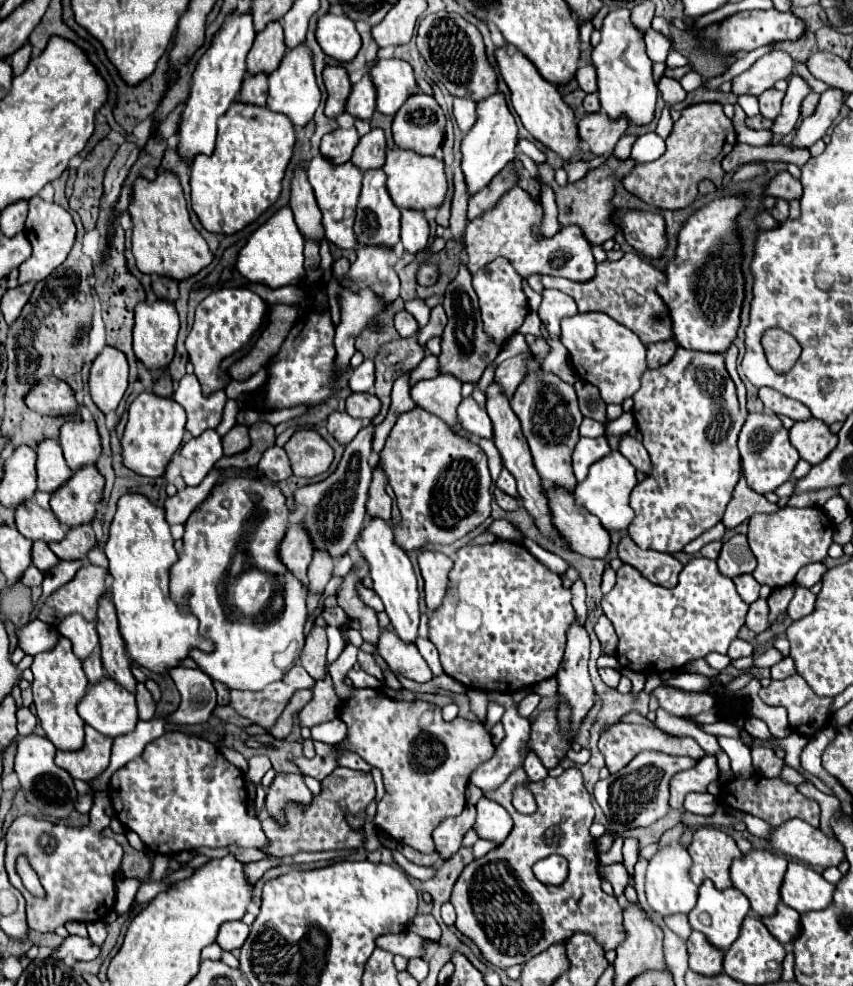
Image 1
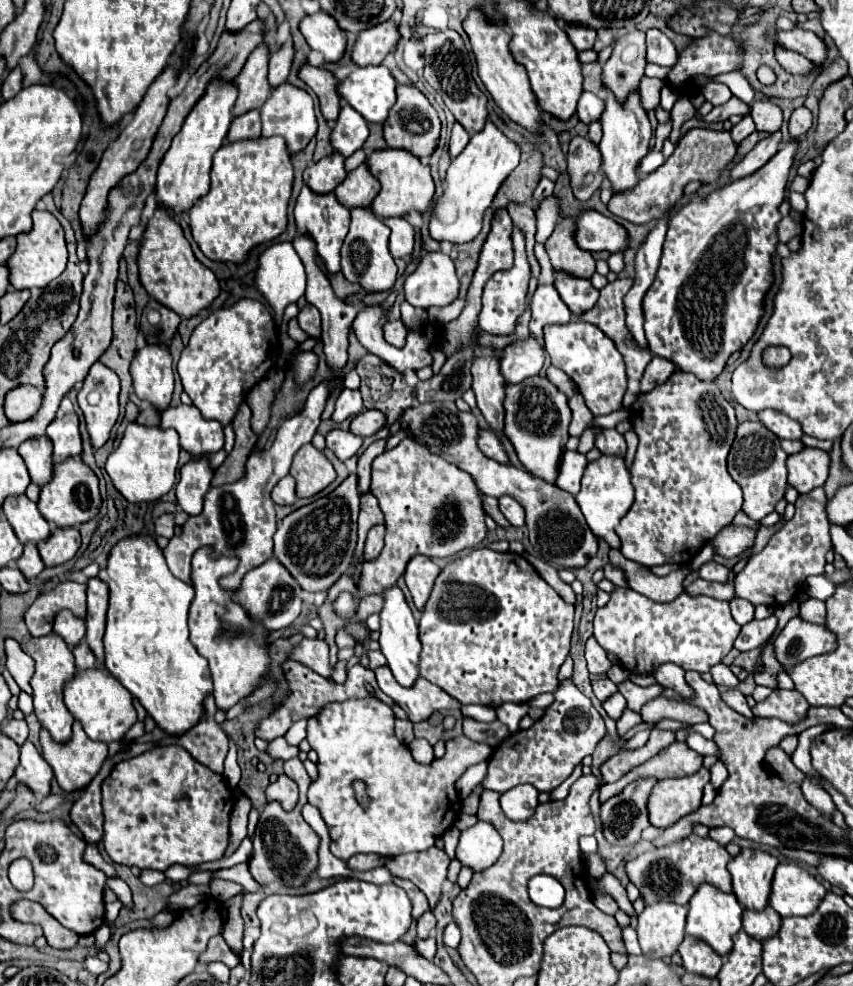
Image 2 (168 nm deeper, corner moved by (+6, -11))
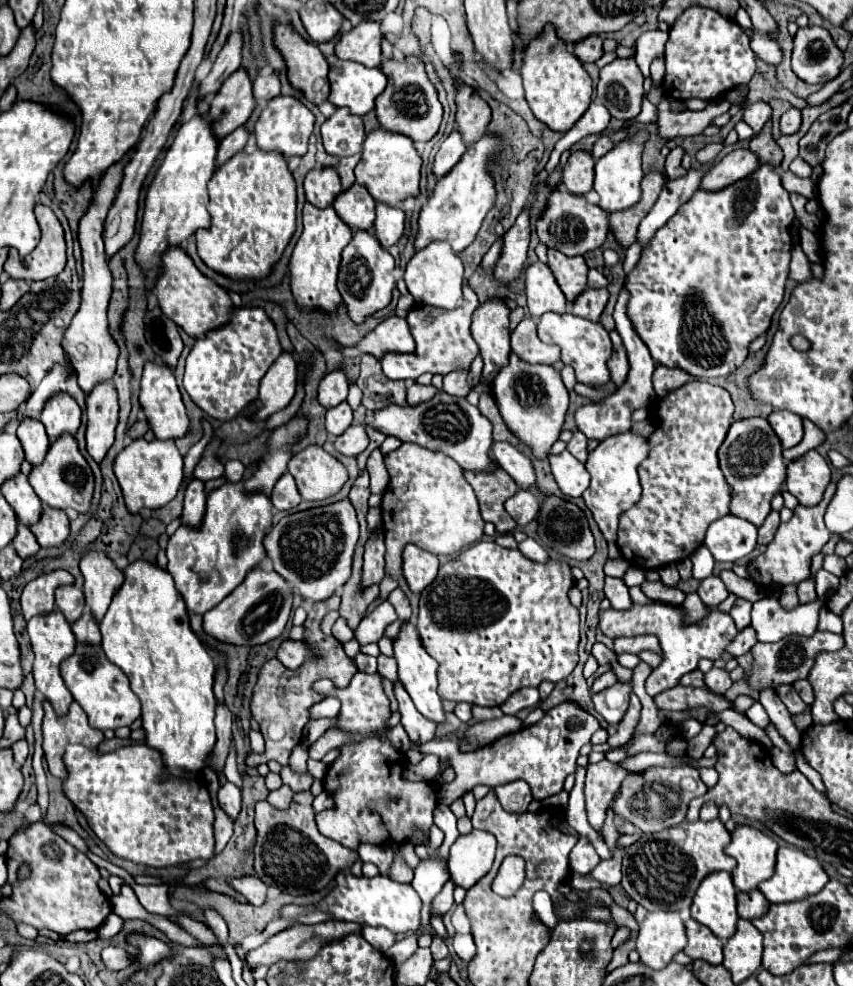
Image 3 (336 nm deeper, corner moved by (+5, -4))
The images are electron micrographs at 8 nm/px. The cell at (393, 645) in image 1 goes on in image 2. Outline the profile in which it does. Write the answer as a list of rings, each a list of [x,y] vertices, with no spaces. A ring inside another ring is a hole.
[[[382,666],[376,672],[378,686],[384,694],[388,694],[406,714],[410,722],[426,722],[434,712],[446,710],[446,708],[460,708],[458,700],[452,696],[446,696],[438,686],[430,684],[424,678],[418,678],[418,688],[402,688],[390,668]]]

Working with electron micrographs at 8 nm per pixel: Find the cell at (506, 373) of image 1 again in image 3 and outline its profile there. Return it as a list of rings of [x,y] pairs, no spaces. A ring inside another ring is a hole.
[[[523,319],[511,331],[511,353],[527,363],[555,363],[559,361],[559,347],[547,345],[537,337],[537,327],[533,319]]]

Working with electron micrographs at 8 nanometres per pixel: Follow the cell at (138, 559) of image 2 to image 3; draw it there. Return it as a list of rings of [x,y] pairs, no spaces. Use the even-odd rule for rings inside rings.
[[[137,559],[133,563],[129,563],[125,569],[123,569],[123,575],[125,575],[125,581],[121,583],[121,587],[117,589],[111,605],[109,605],[109,611],[107,615],[103,617],[103,621],[99,623],[101,627],[101,649],[103,653],[107,655],[107,659],[111,663],[115,663],[117,667],[123,669],[123,673],[129,677],[131,681],[131,689],[133,693],[139,697],[141,701],[141,717],[143,717],[143,729],[147,733],[147,745],[153,747],[153,749],[159,749],[163,753],[163,761],[165,761],[165,767],[169,773],[177,773],[181,775],[183,771],[191,771],[191,773],[199,773],[203,767],[205,767],[205,757],[207,753],[213,749],[215,745],[215,695],[213,695],[213,675],[215,675],[215,661],[213,657],[209,655],[209,651],[203,647],[203,643],[199,641],[199,637],[193,633],[191,625],[189,625],[189,613],[187,613],[187,607],[185,607],[185,601],[183,601],[183,595],[175,589],[175,581],[173,577],[169,575],[167,569],[161,569],[157,563],[151,563],[151,561],[145,561],[145,559]]]

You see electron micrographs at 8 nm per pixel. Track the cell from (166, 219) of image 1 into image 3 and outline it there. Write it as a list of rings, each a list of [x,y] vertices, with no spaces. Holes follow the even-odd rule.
[[[183,247],[167,249],[167,253],[163,253],[163,273],[155,279],[151,293],[157,297],[161,311],[193,337],[201,337],[209,329],[225,325],[229,319],[227,313],[231,313],[233,307],[227,291],[213,279],[205,277]]]

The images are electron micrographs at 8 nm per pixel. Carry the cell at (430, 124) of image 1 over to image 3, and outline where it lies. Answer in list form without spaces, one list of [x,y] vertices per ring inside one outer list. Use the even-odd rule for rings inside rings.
[[[405,57],[405,61],[389,59],[381,63],[381,69],[389,77],[387,89],[375,101],[375,111],[381,127],[393,133],[403,133],[413,141],[423,141],[423,143],[429,141],[441,125],[443,107],[437,99],[437,91],[433,83],[425,73],[423,61],[419,57]]]

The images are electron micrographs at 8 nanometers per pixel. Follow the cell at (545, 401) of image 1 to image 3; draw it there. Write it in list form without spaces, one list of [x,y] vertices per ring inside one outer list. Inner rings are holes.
[[[511,355],[509,365],[493,379],[493,397],[509,431],[525,443],[537,459],[549,459],[549,451],[563,431],[565,413],[569,409],[569,391],[565,389],[559,371],[551,365],[529,365]]]

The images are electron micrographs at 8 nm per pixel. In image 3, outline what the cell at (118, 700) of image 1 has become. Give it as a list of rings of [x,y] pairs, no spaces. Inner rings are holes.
[[[77,643],[75,653],[61,663],[61,677],[71,691],[73,699],[83,707],[93,729],[117,729],[131,725],[141,715],[141,705],[137,695],[131,691],[127,675],[101,653],[99,645]]]

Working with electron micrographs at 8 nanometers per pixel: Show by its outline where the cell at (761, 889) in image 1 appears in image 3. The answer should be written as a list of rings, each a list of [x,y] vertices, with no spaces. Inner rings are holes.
[[[747,825],[735,827],[725,853],[737,861],[731,877],[735,887],[743,893],[757,889],[775,871],[777,843],[759,829]]]

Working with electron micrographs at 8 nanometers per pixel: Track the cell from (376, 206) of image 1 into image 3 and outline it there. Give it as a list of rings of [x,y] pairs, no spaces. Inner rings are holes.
[[[355,229],[349,245],[343,249],[337,281],[337,289],[343,301],[347,303],[349,317],[355,323],[361,323],[365,317],[383,309],[391,301],[391,291],[395,287],[393,271],[395,271],[395,259],[383,245],[379,245],[379,239],[365,229]]]

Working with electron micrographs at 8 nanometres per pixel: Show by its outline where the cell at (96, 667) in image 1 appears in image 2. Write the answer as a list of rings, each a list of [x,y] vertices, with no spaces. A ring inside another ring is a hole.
[[[82,640],[78,646],[74,646],[74,658],[76,658],[76,668],[78,670],[86,670],[86,668],[94,668],[96,666],[96,658],[90,650],[90,646]]]

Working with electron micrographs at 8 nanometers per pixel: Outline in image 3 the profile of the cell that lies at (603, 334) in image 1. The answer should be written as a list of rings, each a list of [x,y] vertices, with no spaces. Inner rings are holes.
[[[547,313],[539,319],[537,333],[543,343],[559,345],[561,361],[575,369],[575,377],[579,383],[591,385],[591,387],[603,387],[609,383],[611,375],[607,369],[607,361],[613,353],[613,347],[611,347],[609,333],[605,331],[605,327],[601,323],[595,323],[595,321],[589,321],[589,319],[571,315],[571,313],[563,313],[563,315]]]

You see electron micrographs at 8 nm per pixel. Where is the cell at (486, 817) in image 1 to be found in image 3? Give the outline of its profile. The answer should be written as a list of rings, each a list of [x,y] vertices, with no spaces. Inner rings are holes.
[[[473,829],[467,835],[459,835],[459,839],[451,845],[447,861],[455,885],[461,885],[465,889],[475,885],[491,869],[495,851],[497,841],[493,833]]]

